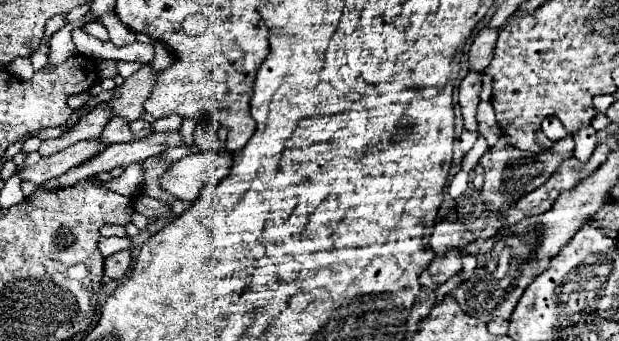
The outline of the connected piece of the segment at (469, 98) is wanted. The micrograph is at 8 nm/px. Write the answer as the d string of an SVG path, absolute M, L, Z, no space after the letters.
M469 72L461 86L459 86L459 106L461 106L461 116L465 122L465 130L477 132L477 118L475 110L479 104L479 86L481 86L481 74L479 72Z

